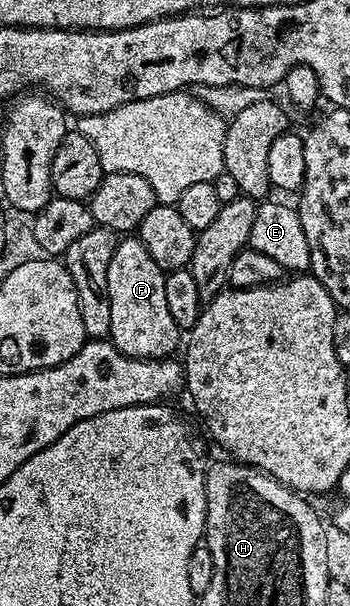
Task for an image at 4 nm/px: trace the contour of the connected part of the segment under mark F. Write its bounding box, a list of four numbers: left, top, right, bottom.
[109,236,181,358]

